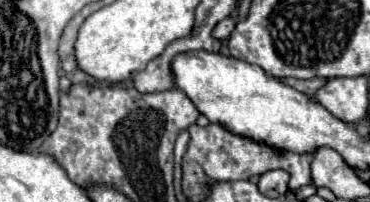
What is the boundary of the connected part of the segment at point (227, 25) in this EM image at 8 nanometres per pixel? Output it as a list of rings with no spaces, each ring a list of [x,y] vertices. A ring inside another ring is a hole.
[[[225,18],[223,22],[219,22],[219,26],[215,26],[215,30],[213,30],[211,34],[215,34],[217,40],[225,40],[225,38],[229,38],[229,34],[233,32],[235,24],[237,24],[235,18]]]

